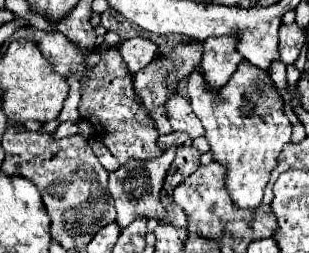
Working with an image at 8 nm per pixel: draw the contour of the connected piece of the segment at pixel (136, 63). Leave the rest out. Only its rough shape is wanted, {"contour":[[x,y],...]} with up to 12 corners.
{"contour":[[129,38],[119,54],[129,72],[139,72],[157,54],[147,38]]}

